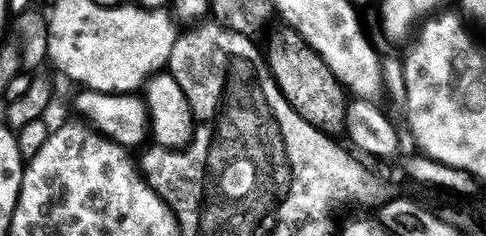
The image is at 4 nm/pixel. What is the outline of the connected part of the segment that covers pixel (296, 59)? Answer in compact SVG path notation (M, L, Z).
M286 26L280 29L280 32L272 34L267 48L265 44L265 59L271 76L283 91L283 97L289 102L289 106L293 106L293 110L301 114L305 122L309 122L316 130L325 132L332 138L338 137L338 132L344 131L347 122L348 93L334 76L333 70L294 29Z

